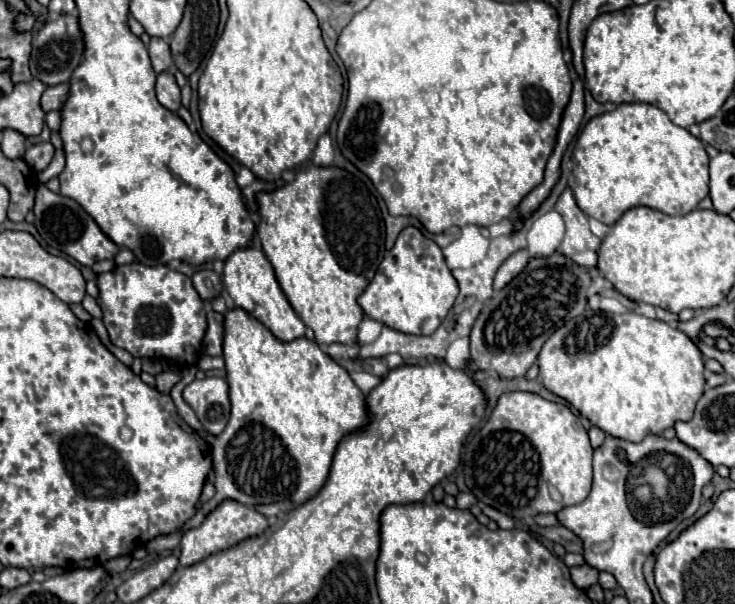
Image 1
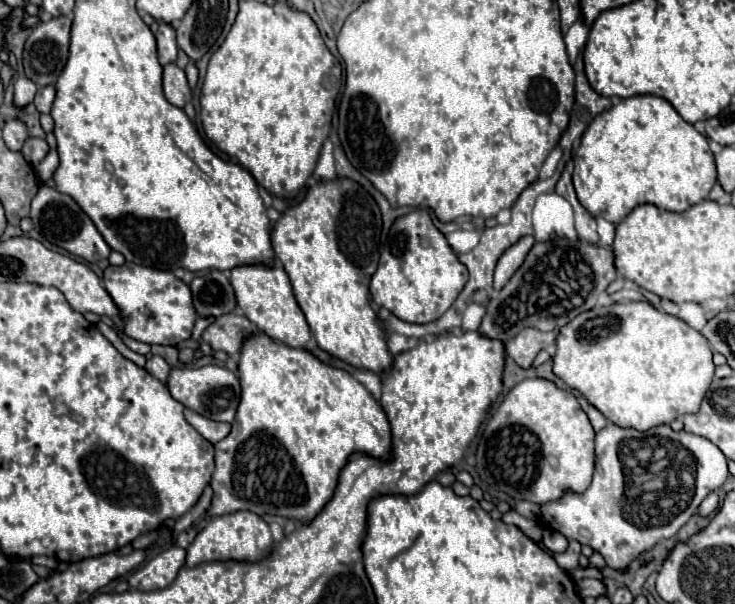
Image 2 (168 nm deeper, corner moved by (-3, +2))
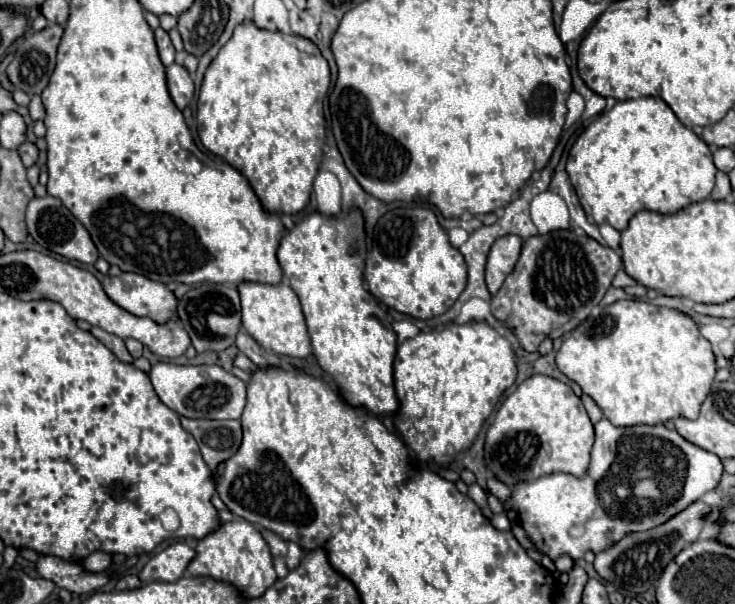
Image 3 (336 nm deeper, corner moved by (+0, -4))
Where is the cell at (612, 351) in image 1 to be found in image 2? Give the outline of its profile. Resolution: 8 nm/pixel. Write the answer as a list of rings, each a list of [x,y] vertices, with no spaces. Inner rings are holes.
[[[623,301],[611,307],[595,307],[581,313],[563,325],[555,345],[557,351],[553,355],[553,373],[571,389],[577,389],[595,409],[605,415],[607,421],[637,431],[669,425],[679,415],[697,413],[715,371],[709,341],[699,331],[643,301]]]

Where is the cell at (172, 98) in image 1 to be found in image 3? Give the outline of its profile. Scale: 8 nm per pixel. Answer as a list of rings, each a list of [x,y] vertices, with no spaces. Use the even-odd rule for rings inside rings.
[[[172,63],[172,67],[166,69],[166,77],[168,77],[168,91],[170,91],[176,107],[184,109],[192,101],[192,95],[194,95],[194,83],[192,83],[188,71],[182,65]]]

